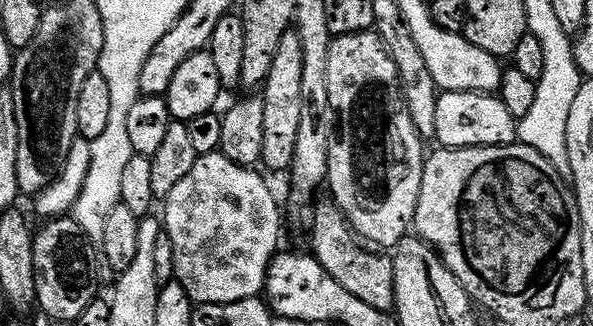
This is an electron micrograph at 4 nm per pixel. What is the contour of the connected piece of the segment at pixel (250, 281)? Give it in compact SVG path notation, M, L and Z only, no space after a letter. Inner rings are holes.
M220 150L208 152L198 156L191 171L164 198L163 231L171 238L173 274L194 305L235 302L264 289L269 263L279 251L281 208L268 182L253 171L257 170L231 162Z

